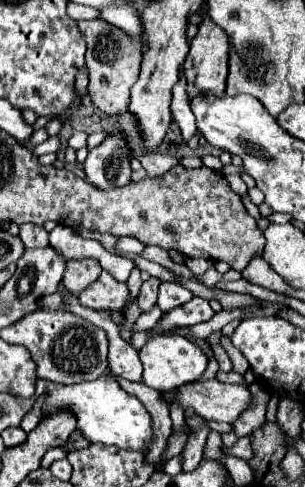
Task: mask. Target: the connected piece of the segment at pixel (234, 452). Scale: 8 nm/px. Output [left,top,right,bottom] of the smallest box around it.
[221,436,254,460]

